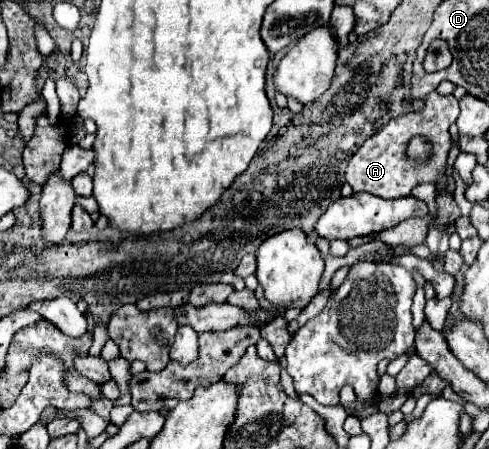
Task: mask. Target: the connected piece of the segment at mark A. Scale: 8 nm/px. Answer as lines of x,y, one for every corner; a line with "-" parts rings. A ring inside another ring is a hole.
431,92
425,98
425,108
421,112
409,112
393,118
385,124
377,134
369,136
365,144
357,150
357,154
349,160
345,178
355,192
369,192
383,198
401,198
409,196
411,188
423,182
435,182
437,172
441,172
447,164
447,154
451,150
451,134
449,126
459,116
459,102
455,96
441,96
439,92
-
411,136
427,136
431,142
431,158
427,162
411,162
405,156
407,142

